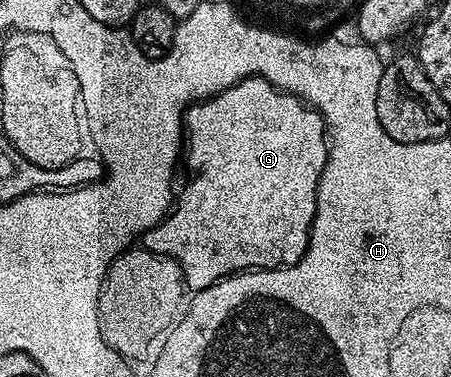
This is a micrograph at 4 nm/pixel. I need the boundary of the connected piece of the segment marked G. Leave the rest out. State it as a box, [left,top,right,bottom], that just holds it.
[148,76,330,292]

